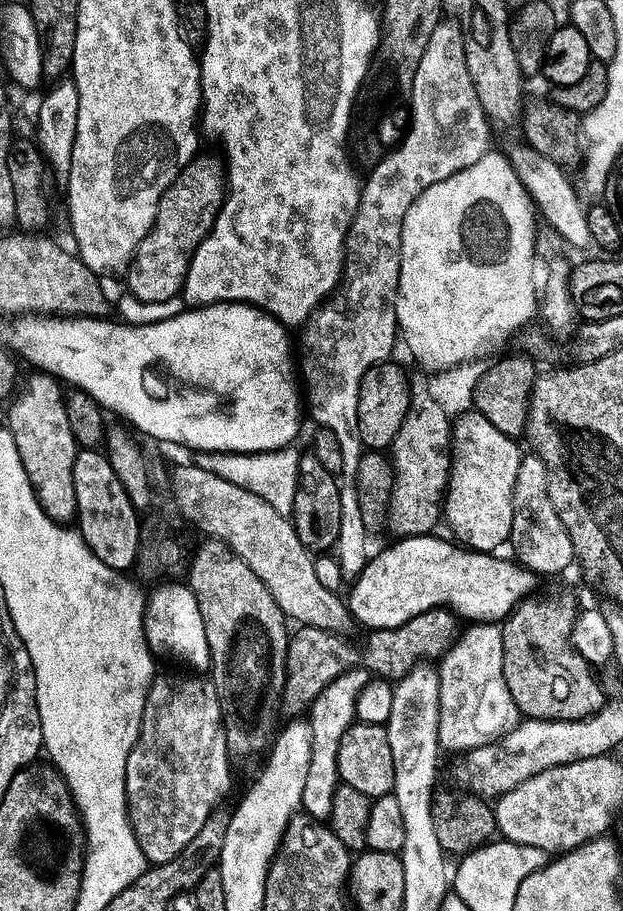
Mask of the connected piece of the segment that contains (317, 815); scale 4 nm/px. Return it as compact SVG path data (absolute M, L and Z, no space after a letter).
M359 687L352 690L331 689L321 694L310 707L310 723L312 726L312 761L310 772L306 774L306 790L304 791L303 811L313 821L324 822L332 812L337 788L342 784L338 770L338 750L344 735L357 723L356 703L359 700Z

